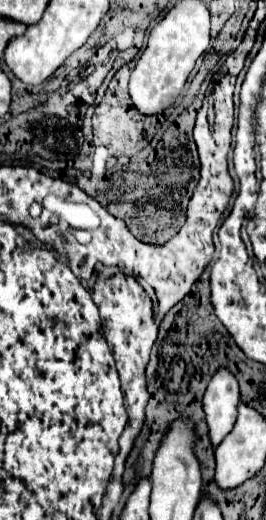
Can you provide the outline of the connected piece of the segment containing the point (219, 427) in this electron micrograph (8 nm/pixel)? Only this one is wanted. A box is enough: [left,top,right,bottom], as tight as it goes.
[203,366,241,446]

